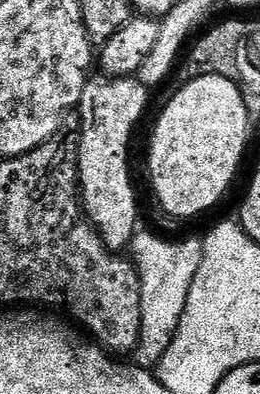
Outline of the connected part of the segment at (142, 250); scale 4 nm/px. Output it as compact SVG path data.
M140 232L133 238L130 250L142 284L142 332L138 362L145 368L152 368L162 360L162 356L166 356L166 348L170 348L174 332L178 332L178 324L186 308L186 296L190 296L194 276L198 276L198 268L202 264L204 244L192 238L185 242L167 242L156 234Z

